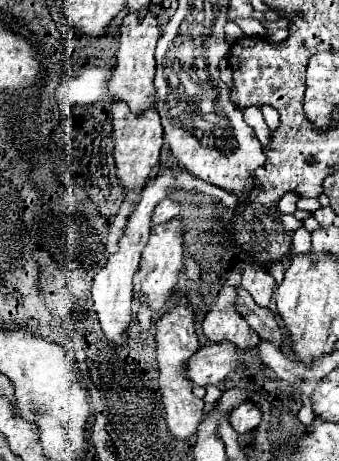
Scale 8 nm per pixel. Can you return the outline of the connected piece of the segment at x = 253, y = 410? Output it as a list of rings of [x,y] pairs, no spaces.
[[[245,401],[231,411],[229,423],[237,433],[249,433],[261,423],[261,411],[251,401]]]

